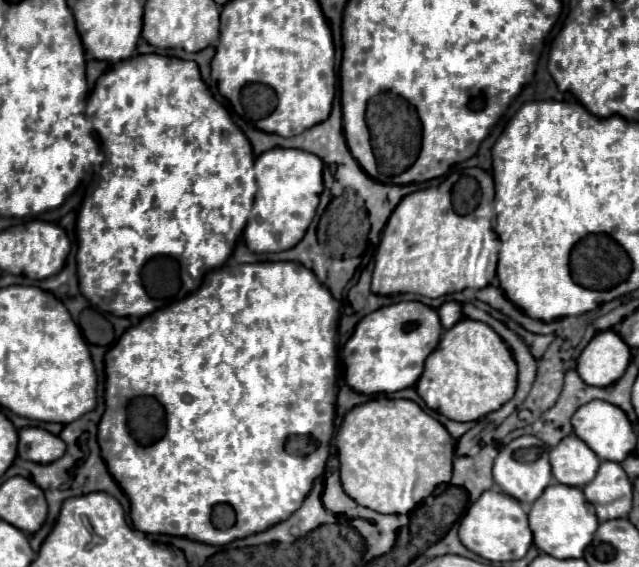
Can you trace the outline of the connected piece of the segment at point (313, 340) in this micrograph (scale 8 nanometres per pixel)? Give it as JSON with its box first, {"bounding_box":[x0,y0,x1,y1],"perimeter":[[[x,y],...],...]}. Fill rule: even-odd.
{"bounding_box":[97,261,339,547],"perimeter":[[[279,261],[279,263],[235,265],[235,268],[225,265],[221,269],[209,271],[201,289],[193,291],[187,299],[147,315],[135,327],[127,329],[121,335],[121,339],[105,355],[105,373],[107,373],[105,405],[107,409],[99,423],[97,439],[99,439],[101,455],[107,463],[109,473],[115,477],[115,481],[121,485],[121,489],[131,501],[131,521],[139,531],[151,533],[151,535],[157,533],[157,535],[187,537],[191,541],[199,541],[199,543],[217,547],[217,543],[231,543],[235,539],[243,539],[247,535],[261,533],[289,519],[289,515],[299,509],[299,505],[311,491],[315,477],[319,477],[325,469],[325,463],[329,457],[329,441],[335,431],[333,420],[338,392],[336,384],[338,345],[335,337],[339,318],[339,302],[333,299],[327,287],[323,287],[317,281],[313,271],[309,271],[301,263]],[[291,435],[299,435],[299,453],[307,453],[311,447],[315,451],[307,455],[287,453],[285,443]],[[231,507],[237,513],[237,521],[233,527],[231,527],[233,523]]]}

